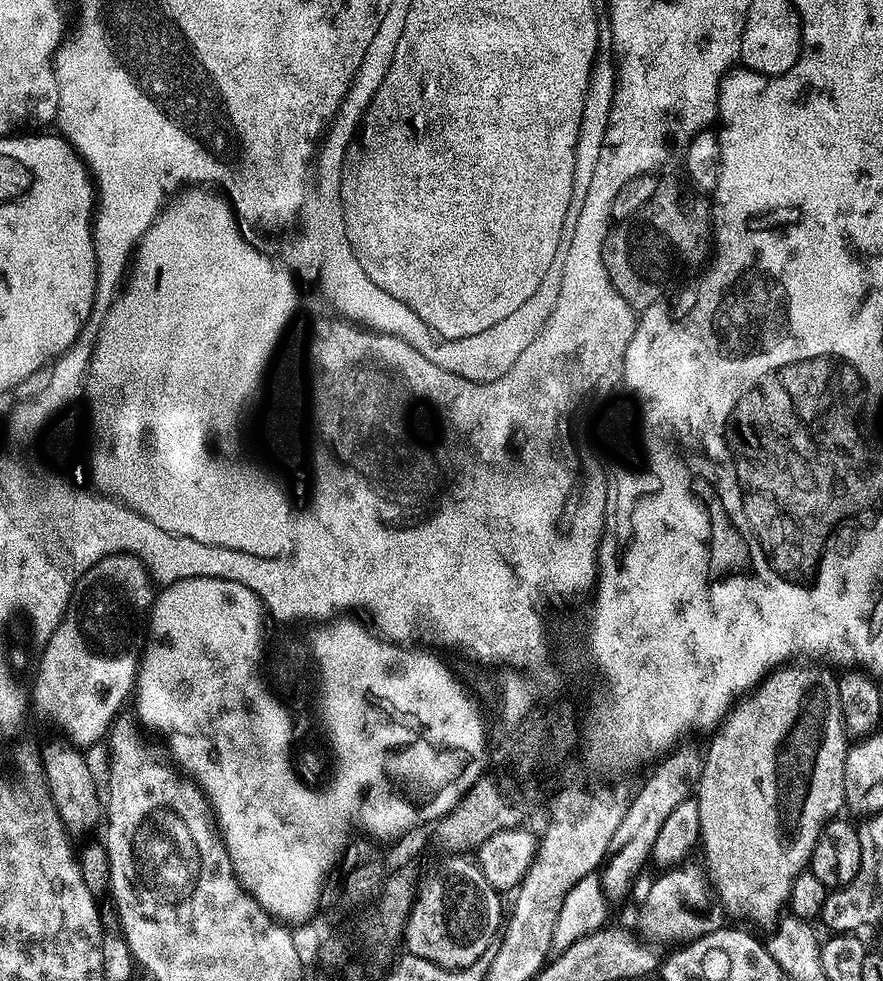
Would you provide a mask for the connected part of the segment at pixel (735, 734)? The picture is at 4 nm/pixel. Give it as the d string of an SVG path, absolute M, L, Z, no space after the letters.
M781 666L768 673L751 692L747 693L724 717L722 723L715 729L712 741L708 744L700 766L700 776L694 785L694 799L698 802L698 822L700 823L699 847L704 848L703 871L706 879L718 901L719 907L725 913L737 916L740 920L749 920L752 924L775 925L781 919L790 898L790 886L794 886L794 878L809 867L815 844L824 828L834 818L841 815L844 808L844 763L850 747L849 739L844 735L844 723L840 718L840 703L838 702L837 677L823 672L823 667L792 668L796 666Z

